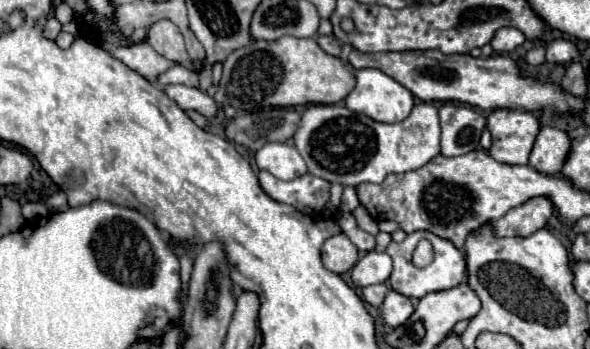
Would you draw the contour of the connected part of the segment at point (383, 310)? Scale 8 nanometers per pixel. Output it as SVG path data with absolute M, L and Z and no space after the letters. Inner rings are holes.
M390 290L380 306L380 314L382 314L384 322L392 328L402 326L410 318L412 312L414 312L414 306L412 306L410 298L406 298L404 294L400 294L396 290Z

